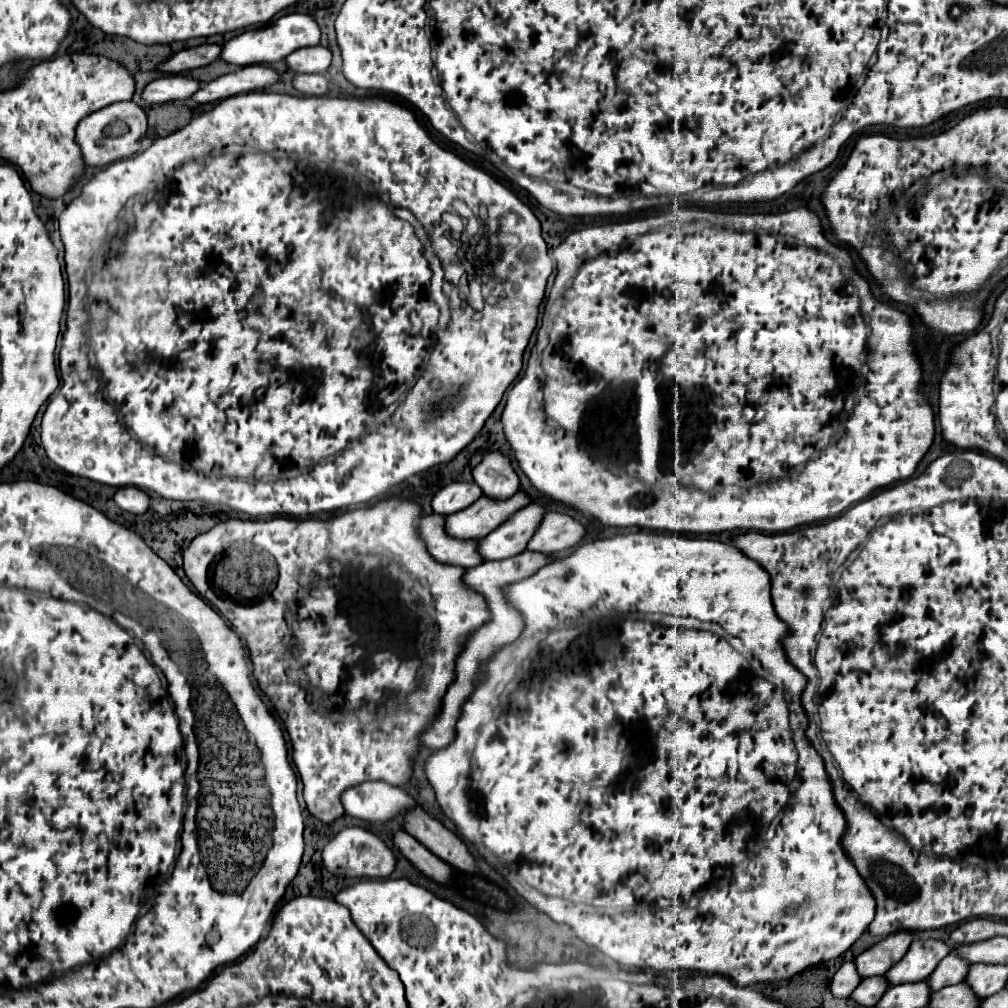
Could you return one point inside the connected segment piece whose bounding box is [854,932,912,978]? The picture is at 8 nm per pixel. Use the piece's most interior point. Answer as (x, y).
(878, 959)

